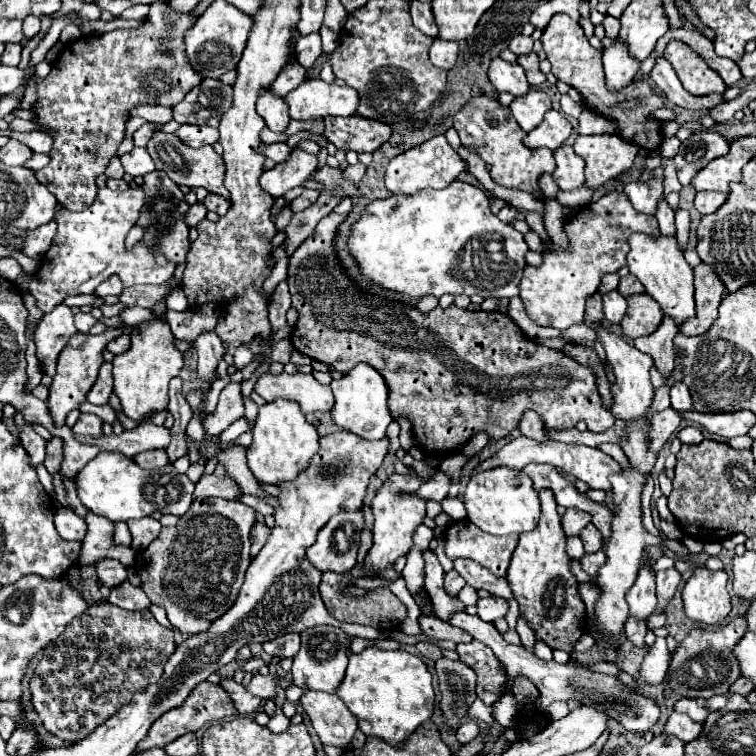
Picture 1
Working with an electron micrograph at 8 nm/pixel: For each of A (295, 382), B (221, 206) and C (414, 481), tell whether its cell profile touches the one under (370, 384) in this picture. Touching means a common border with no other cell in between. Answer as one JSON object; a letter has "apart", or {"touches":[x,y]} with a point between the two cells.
{"A":{"touches":[333,396]},"B":"apart","C":"apart"}

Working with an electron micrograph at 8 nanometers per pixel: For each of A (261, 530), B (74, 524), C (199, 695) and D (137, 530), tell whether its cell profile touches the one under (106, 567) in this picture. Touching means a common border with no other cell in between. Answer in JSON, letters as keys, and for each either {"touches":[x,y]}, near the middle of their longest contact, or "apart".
{"A":"apart","B":"apart","C":"apart","D":"apart"}

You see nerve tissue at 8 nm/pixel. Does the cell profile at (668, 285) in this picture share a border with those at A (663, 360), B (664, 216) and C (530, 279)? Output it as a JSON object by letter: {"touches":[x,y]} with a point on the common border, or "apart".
{"A":{"touches":[671,318]},"B":{"touches":[667,234]},"C":{"touches":[628,238]}}

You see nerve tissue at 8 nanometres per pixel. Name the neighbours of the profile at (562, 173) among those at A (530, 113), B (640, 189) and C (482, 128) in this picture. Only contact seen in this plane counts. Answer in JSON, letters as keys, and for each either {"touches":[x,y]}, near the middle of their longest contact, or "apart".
{"A":"apart","B":"apart","C":{"touches":[554,161]}}

